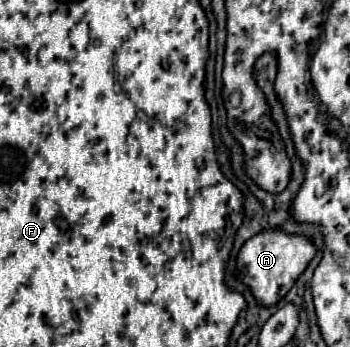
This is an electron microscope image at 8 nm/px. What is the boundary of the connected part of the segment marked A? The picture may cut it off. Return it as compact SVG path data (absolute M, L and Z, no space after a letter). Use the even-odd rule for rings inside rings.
M262 230L252 236L236 256L236 276L246 284L260 306L274 306L294 286L296 278L306 270L316 254L316 246L304 236L290 236L280 230Z

